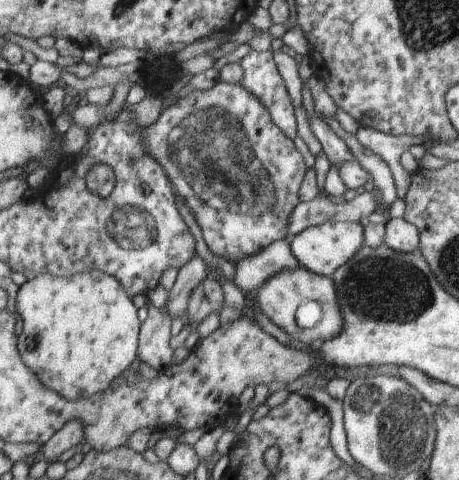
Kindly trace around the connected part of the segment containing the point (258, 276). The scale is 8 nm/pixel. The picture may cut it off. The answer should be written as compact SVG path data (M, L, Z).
M289 240L275 241L259 254L235 263L234 285L242 292L256 291L262 283L282 270L301 267L291 254Z

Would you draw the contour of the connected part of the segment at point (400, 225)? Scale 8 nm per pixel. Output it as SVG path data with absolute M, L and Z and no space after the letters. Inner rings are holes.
M401 217L390 218L384 226L383 243L387 248L400 253L413 253L419 248L418 227Z

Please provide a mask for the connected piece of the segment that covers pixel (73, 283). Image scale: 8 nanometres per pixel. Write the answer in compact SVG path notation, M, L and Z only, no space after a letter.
M97 269L75 273L70 278L41 272L18 286L14 307L21 320L21 334L17 336L19 358L44 387L68 401L86 399L104 391L136 360L139 320L135 306L126 291L121 290L118 279L111 275Z

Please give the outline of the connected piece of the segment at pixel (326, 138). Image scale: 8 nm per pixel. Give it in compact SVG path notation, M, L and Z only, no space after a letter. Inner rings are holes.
M316 113L308 118L308 123L313 136L319 141L321 150L331 166L339 168L342 164L352 160L352 155L343 141L321 121Z

